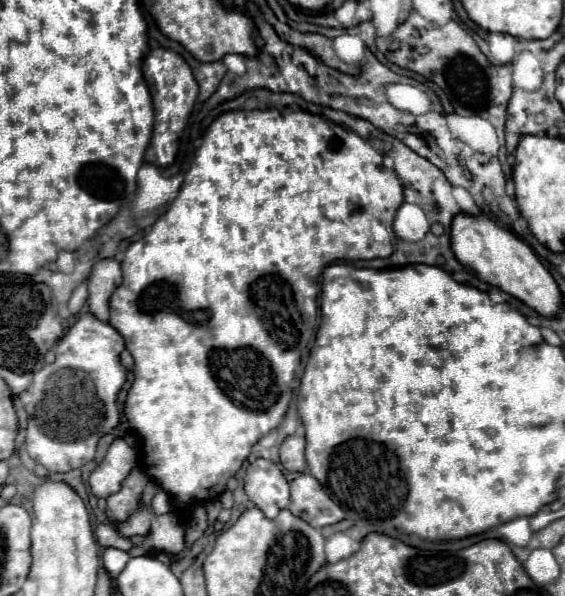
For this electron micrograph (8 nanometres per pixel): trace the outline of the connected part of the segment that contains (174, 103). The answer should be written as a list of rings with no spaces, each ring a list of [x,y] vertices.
[[[157,48],[145,58],[143,76],[147,80],[147,86],[153,98],[153,108],[155,108],[155,128],[153,128],[151,144],[145,152],[145,162],[155,164],[159,168],[167,168],[173,164],[177,156],[179,134],[185,128],[185,122],[193,110],[195,98],[199,94],[199,86],[191,74],[189,64],[177,52],[165,50],[165,48]]]

